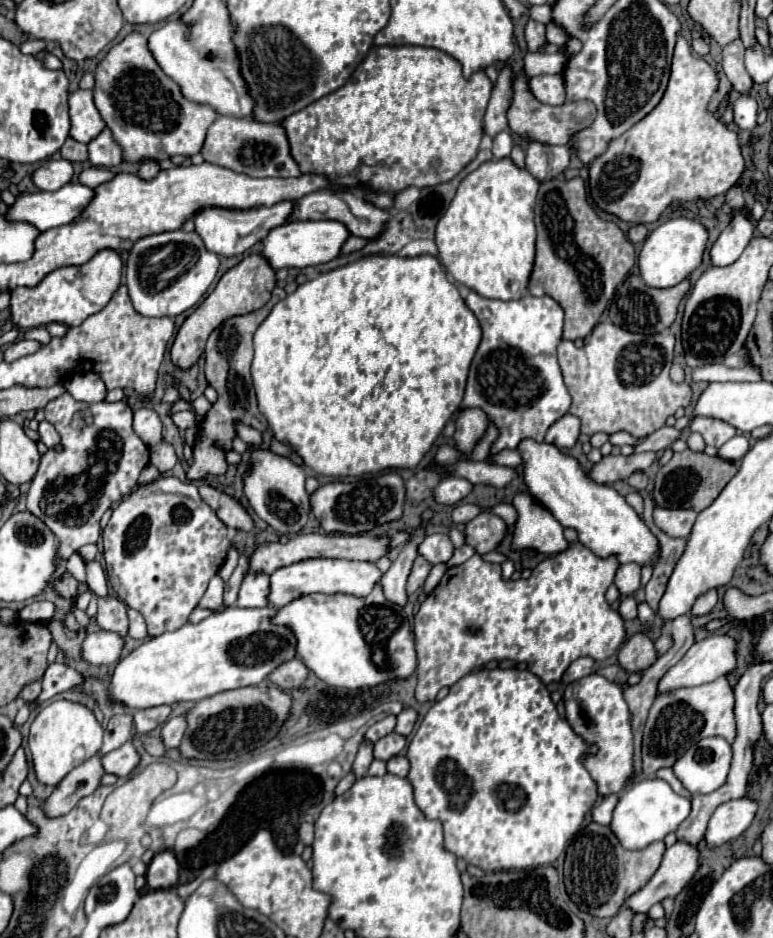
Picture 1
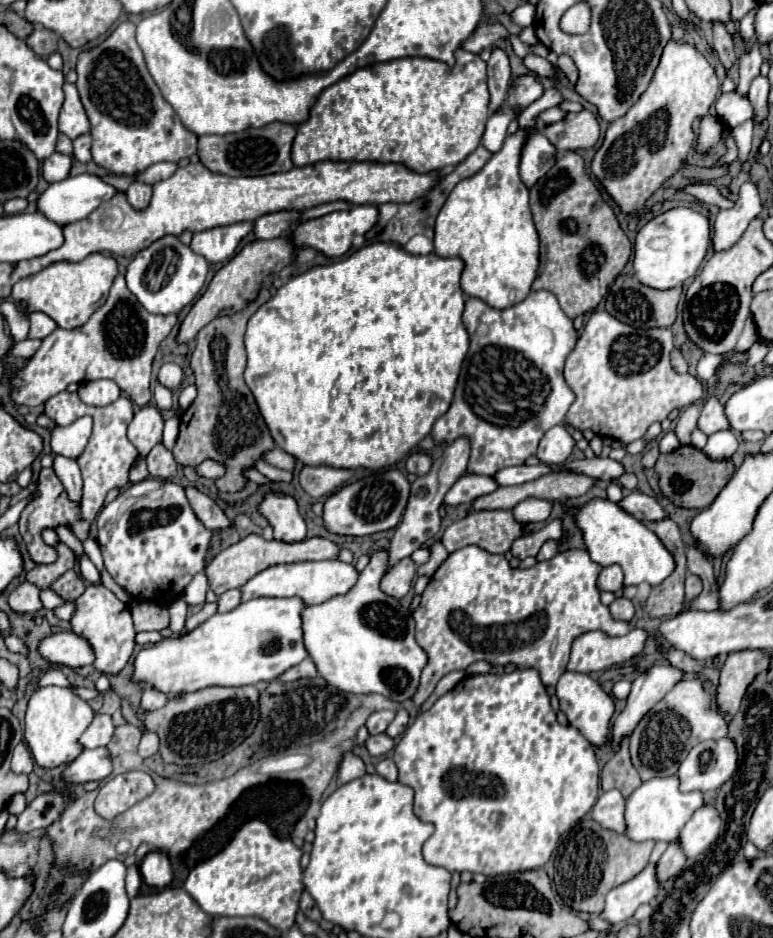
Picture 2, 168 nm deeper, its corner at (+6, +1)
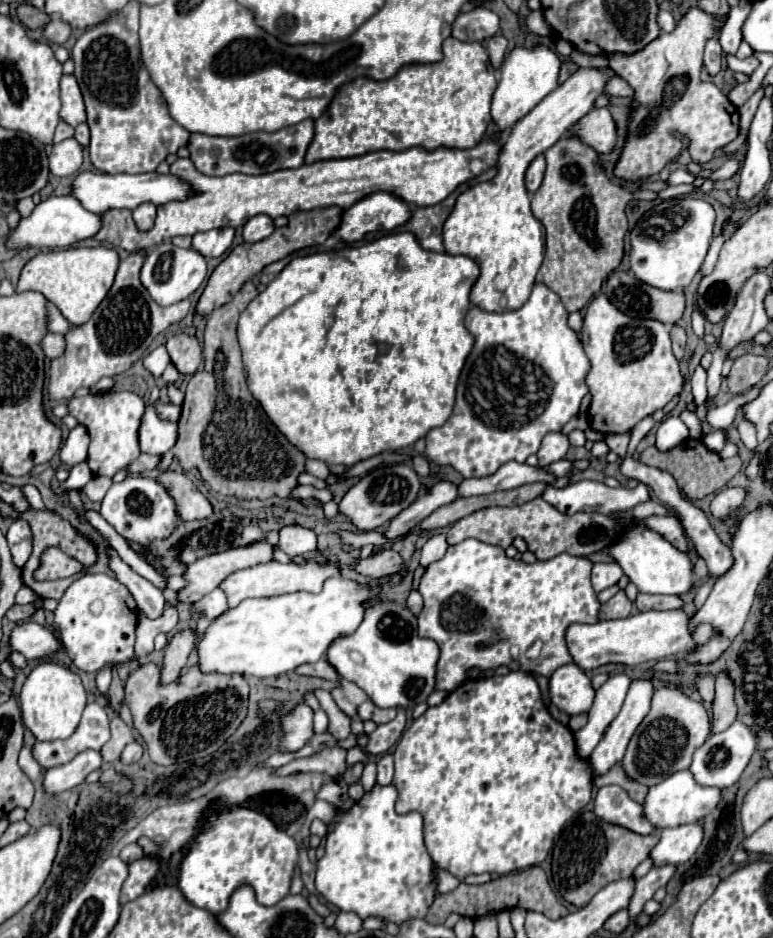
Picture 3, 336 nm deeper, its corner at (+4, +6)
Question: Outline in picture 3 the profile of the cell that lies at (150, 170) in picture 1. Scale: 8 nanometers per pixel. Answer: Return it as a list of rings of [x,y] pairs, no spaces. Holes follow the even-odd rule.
[[[142,203],[140,207],[136,207],[132,211],[134,215],[134,223],[138,227],[138,231],[150,231],[154,225],[154,217],[156,217],[156,207],[152,203]]]

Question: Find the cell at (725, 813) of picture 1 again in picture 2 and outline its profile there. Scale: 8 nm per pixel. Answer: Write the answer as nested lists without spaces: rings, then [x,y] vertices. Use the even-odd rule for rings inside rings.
[[[702,806],[692,814],[692,818],[682,828],[678,842],[688,858],[696,858],[706,852],[712,842],[720,836],[720,816],[714,806]]]

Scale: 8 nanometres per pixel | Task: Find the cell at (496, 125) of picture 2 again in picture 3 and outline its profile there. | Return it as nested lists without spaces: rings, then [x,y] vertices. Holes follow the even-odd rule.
[[[544,43],[532,47],[514,47],[506,53],[504,63],[500,67],[500,81],[492,101],[492,119],[498,125],[498,131],[512,127],[518,119],[530,113],[552,89],[558,87],[558,73],[560,73],[560,57],[554,49]]]

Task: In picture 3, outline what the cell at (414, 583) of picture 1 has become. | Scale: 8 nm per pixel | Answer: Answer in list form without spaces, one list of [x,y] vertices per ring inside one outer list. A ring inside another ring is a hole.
[[[382,549],[366,559],[356,559],[356,571],[360,575],[366,575],[366,577],[372,577],[372,579],[382,579],[382,577],[390,577],[390,575],[396,575],[396,577],[404,577],[404,571],[402,571],[402,557],[394,551],[394,549]]]

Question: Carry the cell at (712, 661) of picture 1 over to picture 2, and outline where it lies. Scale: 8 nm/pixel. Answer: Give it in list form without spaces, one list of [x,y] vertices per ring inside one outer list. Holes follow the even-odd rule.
[[[654,664],[646,672],[642,672],[634,682],[632,682],[632,692],[628,696],[626,710],[618,714],[616,724],[612,728],[612,740],[620,744],[622,736],[630,734],[634,726],[642,720],[642,716],[658,704],[672,686],[676,686],[684,678],[682,668],[666,666],[666,664]]]

